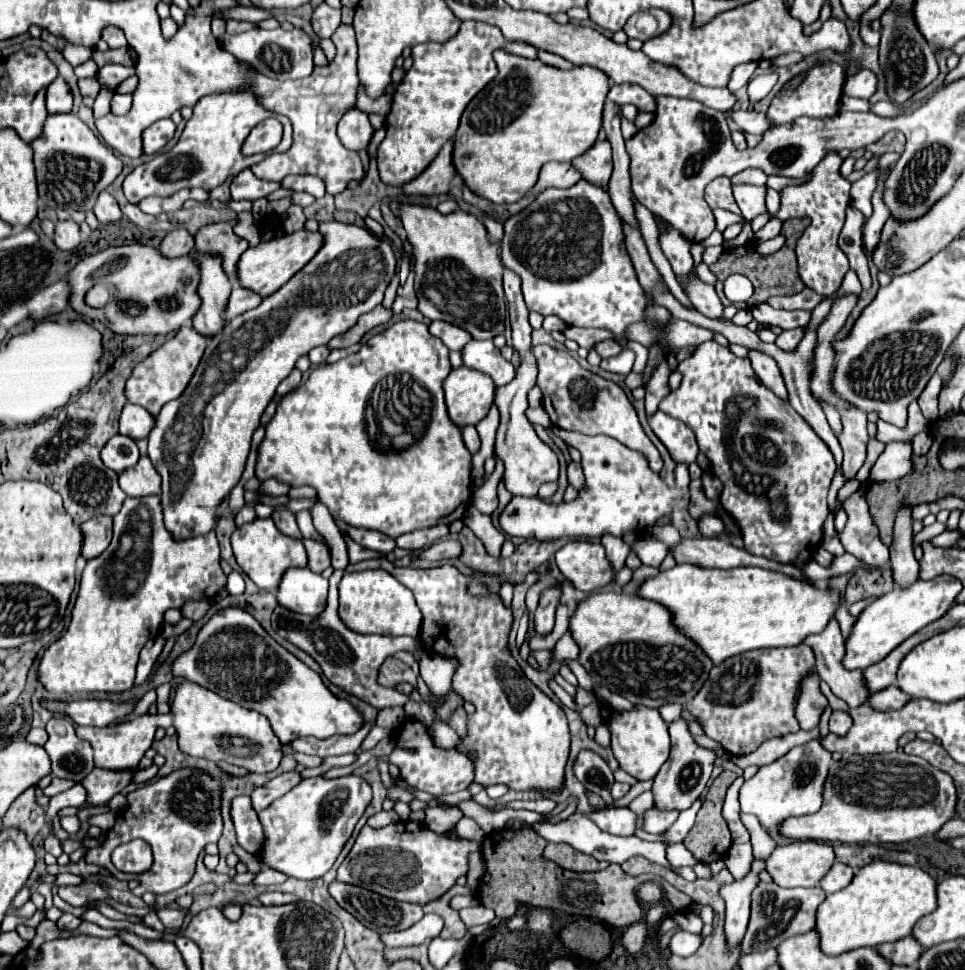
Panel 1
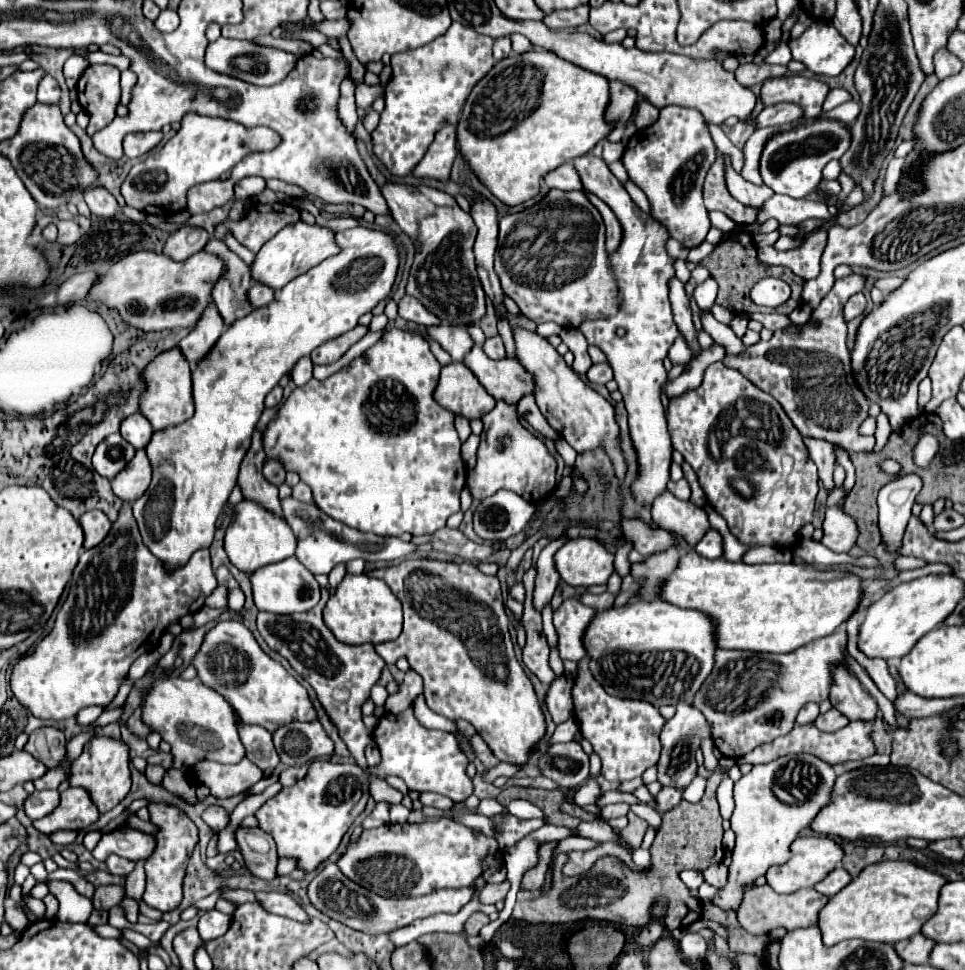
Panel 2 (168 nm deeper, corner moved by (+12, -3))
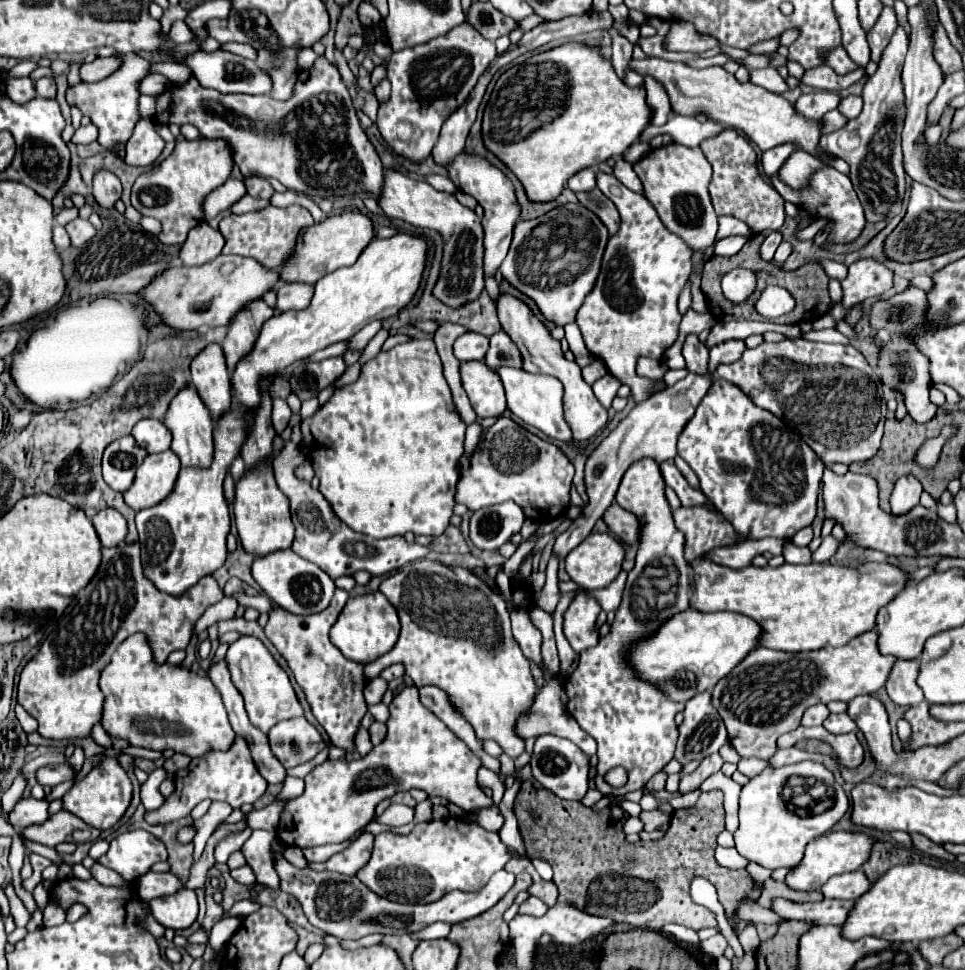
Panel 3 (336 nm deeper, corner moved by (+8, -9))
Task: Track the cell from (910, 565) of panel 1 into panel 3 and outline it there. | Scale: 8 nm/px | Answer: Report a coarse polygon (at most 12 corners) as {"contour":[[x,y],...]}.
{"contour":[[914,476],[898,478],[890,496],[894,516],[918,506],[922,484]]}

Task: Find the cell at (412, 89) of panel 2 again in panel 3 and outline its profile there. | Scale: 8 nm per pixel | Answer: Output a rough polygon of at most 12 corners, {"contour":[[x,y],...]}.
{"contour":[[466,22],[394,52],[376,126],[424,162],[497,55]]}

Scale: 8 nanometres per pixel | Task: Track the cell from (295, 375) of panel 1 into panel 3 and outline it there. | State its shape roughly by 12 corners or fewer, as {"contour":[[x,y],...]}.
{"contour":[[272,400],[272,424],[276,432],[286,428],[292,410],[286,400]]}

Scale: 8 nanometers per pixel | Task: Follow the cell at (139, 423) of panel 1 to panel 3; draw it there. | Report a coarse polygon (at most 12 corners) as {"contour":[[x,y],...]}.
{"contour":[[144,418],[132,428],[148,454],[170,448],[170,432],[160,420]]}

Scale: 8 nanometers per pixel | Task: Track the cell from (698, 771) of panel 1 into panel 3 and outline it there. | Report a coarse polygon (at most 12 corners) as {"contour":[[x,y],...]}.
{"contour":[[710,692],[684,708],[674,758],[686,766],[718,752],[728,734]]}

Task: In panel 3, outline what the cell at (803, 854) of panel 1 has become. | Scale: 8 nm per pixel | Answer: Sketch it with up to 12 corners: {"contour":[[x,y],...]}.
{"contour":[[830,832],[806,846],[786,876],[792,890],[820,890],[858,870],[876,840]]}

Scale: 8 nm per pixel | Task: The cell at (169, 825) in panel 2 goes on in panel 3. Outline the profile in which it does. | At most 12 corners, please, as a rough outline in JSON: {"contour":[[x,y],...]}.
{"contour":[[194,890],[150,900],[162,926],[182,930],[198,916]]}

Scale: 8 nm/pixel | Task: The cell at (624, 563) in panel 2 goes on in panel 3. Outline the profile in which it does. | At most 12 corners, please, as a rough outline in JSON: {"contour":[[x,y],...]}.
{"contour":[[626,572],[616,578],[616,586],[590,590],[604,612],[618,608],[626,584]]}

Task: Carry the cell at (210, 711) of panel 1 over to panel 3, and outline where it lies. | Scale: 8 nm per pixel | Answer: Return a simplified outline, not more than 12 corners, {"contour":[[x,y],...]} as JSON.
{"contour":[[142,634],[102,670],[102,724],[200,758],[236,734],[208,676],[154,664]]}

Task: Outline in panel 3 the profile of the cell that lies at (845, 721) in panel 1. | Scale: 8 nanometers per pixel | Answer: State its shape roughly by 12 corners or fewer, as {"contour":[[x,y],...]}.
{"contour":[[830,714],[824,728],[832,734],[854,732],[848,714]]}

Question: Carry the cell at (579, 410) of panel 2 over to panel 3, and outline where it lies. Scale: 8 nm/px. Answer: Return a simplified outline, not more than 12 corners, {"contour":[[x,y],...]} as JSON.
{"contour":[[498,298],[502,330],[522,368],[564,386],[574,442],[594,438],[608,410],[530,308]]}

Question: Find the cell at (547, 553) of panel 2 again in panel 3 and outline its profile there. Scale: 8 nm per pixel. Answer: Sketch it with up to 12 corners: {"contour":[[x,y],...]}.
{"contour":[[742,340],[710,348],[688,372],[638,404],[586,462],[590,502],[554,542],[564,560],[614,502],[630,464],[677,456],[676,438]]}

